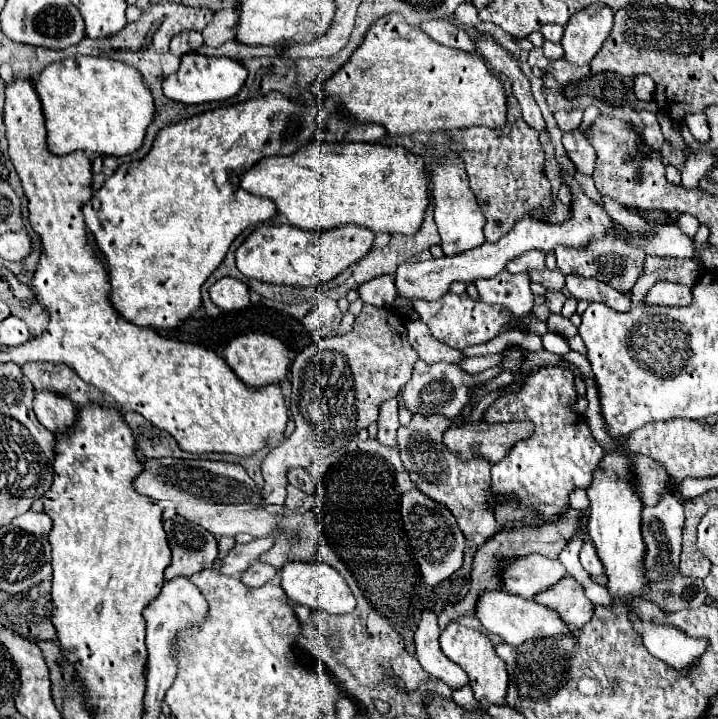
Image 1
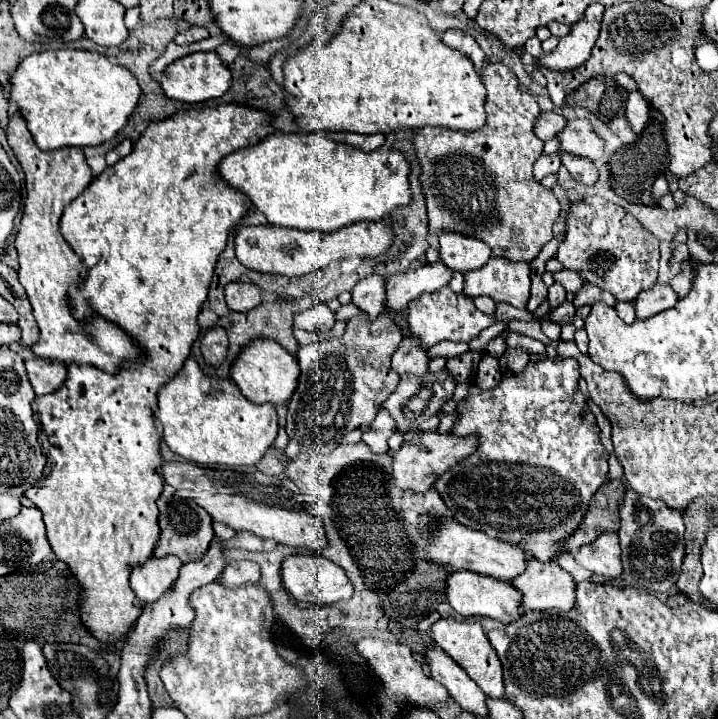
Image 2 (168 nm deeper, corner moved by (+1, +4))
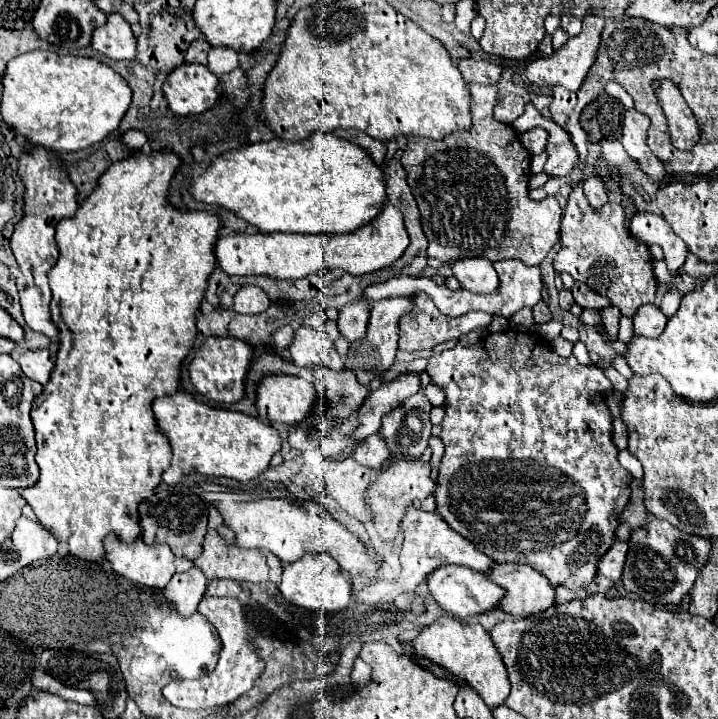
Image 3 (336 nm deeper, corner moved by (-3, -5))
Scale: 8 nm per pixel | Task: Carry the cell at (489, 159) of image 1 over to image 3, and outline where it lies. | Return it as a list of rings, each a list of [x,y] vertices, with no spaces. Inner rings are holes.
[[[470,83],[470,95],[472,127],[468,131],[450,133],[440,141],[406,137],[408,145],[400,159],[406,171],[406,181],[420,209],[422,229],[430,243],[428,257],[436,257],[442,263],[452,263],[464,257],[486,257],[490,261],[520,259],[526,265],[540,265],[546,253],[560,239],[562,207],[552,195],[542,201],[532,201],[528,197],[528,181],[532,175],[528,161],[530,153],[524,149],[516,131],[510,129],[510,125],[494,119],[492,109],[498,101],[496,85]]]

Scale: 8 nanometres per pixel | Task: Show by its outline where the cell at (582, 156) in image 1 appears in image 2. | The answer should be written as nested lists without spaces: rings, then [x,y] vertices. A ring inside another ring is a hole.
[[[560,152],[560,160],[568,168],[568,172],[572,174],[574,180],[578,180],[582,184],[594,184],[598,180],[598,170],[588,158],[574,156],[570,152]]]

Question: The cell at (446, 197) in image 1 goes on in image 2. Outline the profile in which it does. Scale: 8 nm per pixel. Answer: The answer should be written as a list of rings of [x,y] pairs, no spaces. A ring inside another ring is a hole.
[[[440,232],[440,260],[454,272],[470,272],[482,268],[492,256],[488,244],[482,240],[474,240],[466,234],[458,232]]]

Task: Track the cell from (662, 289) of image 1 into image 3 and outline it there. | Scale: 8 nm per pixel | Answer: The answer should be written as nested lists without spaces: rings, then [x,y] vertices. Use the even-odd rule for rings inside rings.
[[[644,305],[636,311],[636,315],[632,317],[634,321],[634,333],[642,335],[642,337],[658,337],[664,327],[666,327],[666,317],[664,313],[656,307],[656,305]]]

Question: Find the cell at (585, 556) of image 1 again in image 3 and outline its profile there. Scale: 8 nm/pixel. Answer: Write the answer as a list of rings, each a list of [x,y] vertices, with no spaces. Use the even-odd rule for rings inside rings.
[[[616,541],[616,543],[612,545],[612,549],[610,549],[610,551],[602,557],[602,561],[600,561],[600,575],[618,581],[618,579],[622,577],[626,553],[628,553],[628,543]]]

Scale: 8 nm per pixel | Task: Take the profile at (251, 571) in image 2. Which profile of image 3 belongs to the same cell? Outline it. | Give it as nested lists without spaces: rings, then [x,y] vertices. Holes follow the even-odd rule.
[[[214,579],[208,583],[206,595],[210,597],[238,597],[240,595],[240,585],[232,579]]]

